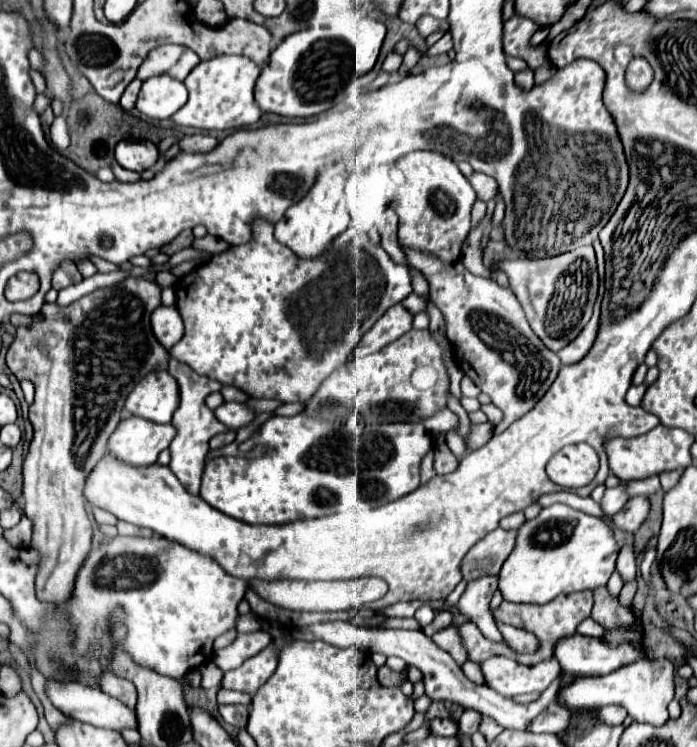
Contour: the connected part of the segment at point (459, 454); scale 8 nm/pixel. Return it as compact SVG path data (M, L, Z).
M450 433L450 435L446 437L446 443L448 443L450 451L456 455L456 459L462 459L462 457L466 455L466 447L464 447L464 441L462 441L462 437L460 437L458 433Z

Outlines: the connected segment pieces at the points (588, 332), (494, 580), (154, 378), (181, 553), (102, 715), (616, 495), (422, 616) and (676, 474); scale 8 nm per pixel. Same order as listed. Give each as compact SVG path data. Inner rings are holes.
M598 313L592 315L592 319L586 323L586 327L580 331L580 335L574 341L570 341L566 347L562 347L562 351L558 351L560 361L564 365L578 363L578 359L586 355L586 349L590 349L590 343L594 343L596 331L598 331Z
M486 575L482 579L474 579L468 583L464 595L458 601L460 613L468 615L472 623L480 629L480 633L490 641L500 641L502 635L494 623L492 611L490 611L490 599L498 589L498 577Z
M168 371L148 373L126 399L126 409L132 415L146 417L156 423L170 423L178 405L178 383Z
M118 535L118 537L114 537L108 545L100 545L98 549L94 549L94 551L88 555L84 567L82 567L80 573L78 573L74 595L72 595L72 597L66 601L66 605L62 605L62 607L68 607L68 611L70 611L70 621L76 625L76 635L78 635L78 639L76 639L76 651L78 651L78 653L88 653L88 651L92 651L96 659L98 659L98 657L106 657L106 659L108 659L112 645L110 645L110 643L108 643L108 645L102 643L100 627L108 627L112 609L114 609L116 605L122 605L122 607L126 609L126 625L128 625L128 637L126 637L126 641L122 643L122 647L126 647L126 651L132 655L132 659L134 659L136 663L140 663L140 665L144 665L144 667L150 667L150 669L154 669L154 671L158 671L158 673L162 673L162 675L170 675L170 677L182 679L190 669L198 669L200 665L212 661L212 657L214 657L212 643L214 643L214 639L216 639L218 635L234 629L234 625L226 625L226 615L228 615L228 617L236 617L236 615L238 615L238 603L242 601L244 591L246 591L246 581L240 581L240 579L228 575L214 559L210 559L208 555L202 555L202 553L198 553L198 551L190 551L190 547L186 547L186 545L180 545L180 543L170 541L170 539L166 539L166 537L120 537L120 535Z
M48 681L48 695L52 699L52 703L66 715L72 715L84 723L90 723L94 727L104 727L104 729L112 729L112 731L122 731L122 729L136 729L138 721L136 721L136 711L126 707L124 703L120 703L118 699L102 693L96 687L88 687L82 683L62 683L62 681Z
M622 483L618 487L612 487L612 489L606 489L604 493L604 499L602 499L602 509L608 513L608 515L616 515L624 503L628 501L628 493L626 493L626 485L628 483Z
M425 604L425 606L422 606L416 611L414 618L421 624L422 627L427 626L434 619L433 608L429 604Z
M666 471L666 473L660 473L660 483L662 483L662 489L664 489L664 491L672 489L678 481L680 481L680 471Z

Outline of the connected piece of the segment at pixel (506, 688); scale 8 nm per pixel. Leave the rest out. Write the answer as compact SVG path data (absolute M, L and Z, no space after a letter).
M490 657L481 664L488 687L504 697L522 693L542 693L560 673L560 663L550 657L526 667L510 657Z

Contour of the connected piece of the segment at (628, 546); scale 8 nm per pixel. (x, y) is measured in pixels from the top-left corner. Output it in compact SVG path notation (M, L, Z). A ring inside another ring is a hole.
M624 541L620 555L618 555L616 569L620 571L624 581L630 581L636 577L636 557L634 557L634 543L632 541Z

